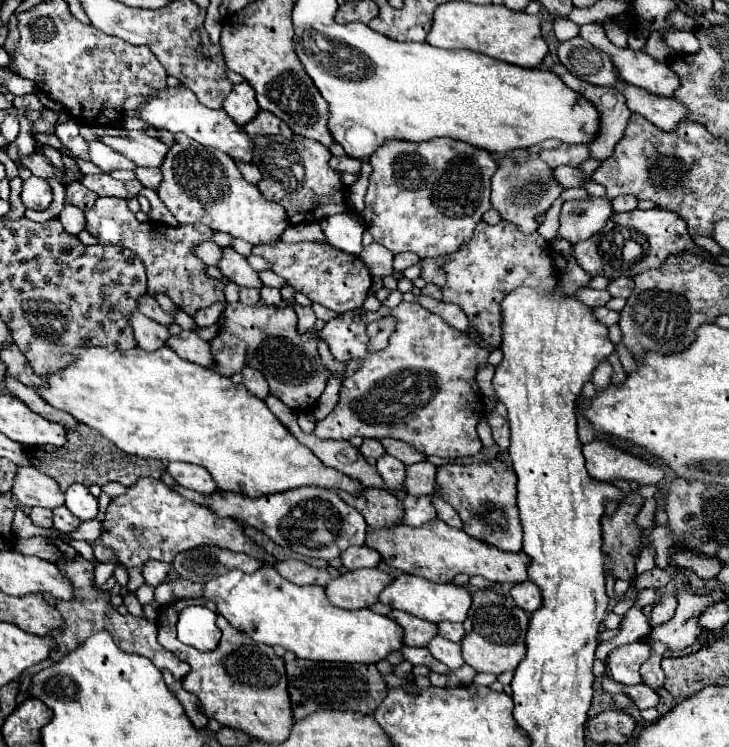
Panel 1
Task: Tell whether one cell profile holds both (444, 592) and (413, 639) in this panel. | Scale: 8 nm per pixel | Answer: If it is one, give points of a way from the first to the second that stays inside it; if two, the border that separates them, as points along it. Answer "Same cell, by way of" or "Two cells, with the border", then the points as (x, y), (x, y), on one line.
Two cells, with the border (393, 609), (407, 611), (407, 613), (412, 613), (413, 615), (416, 615), (417, 617), (424, 619), (425, 621), (437, 624)

